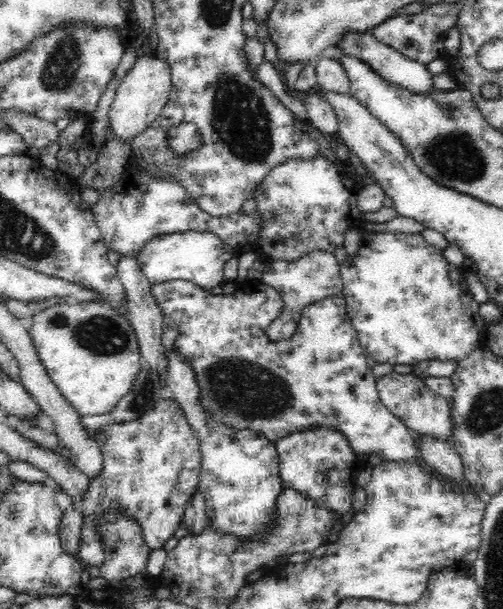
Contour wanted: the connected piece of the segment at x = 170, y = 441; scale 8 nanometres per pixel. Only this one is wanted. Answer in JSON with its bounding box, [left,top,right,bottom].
[78,398,202,566]

